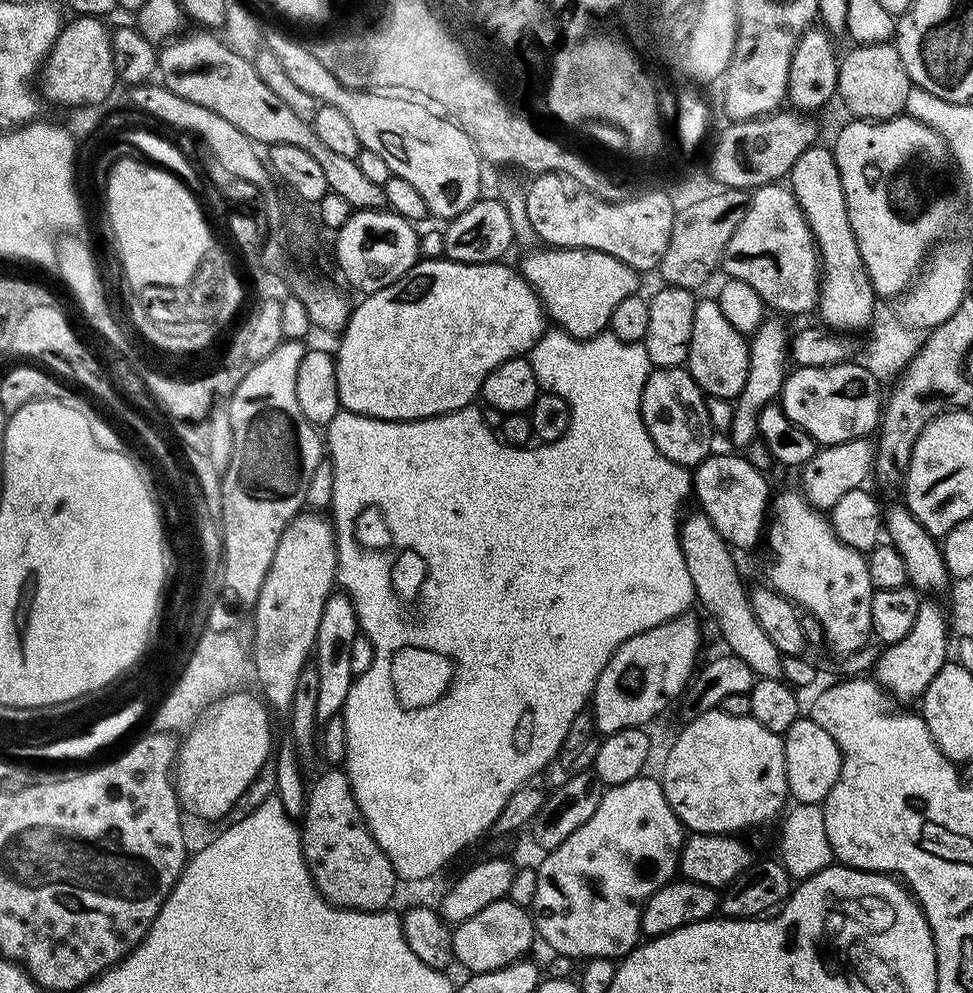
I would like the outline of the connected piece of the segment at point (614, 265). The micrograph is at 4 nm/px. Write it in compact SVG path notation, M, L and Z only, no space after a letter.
M577 248L541 249L525 256L520 273L535 289L547 319L554 320L557 327L576 339L588 339L605 331L614 306L639 291L639 273L613 255Z

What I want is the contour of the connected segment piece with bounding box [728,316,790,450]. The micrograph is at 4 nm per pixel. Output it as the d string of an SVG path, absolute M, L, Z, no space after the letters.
M779 317L766 318L763 323L751 333L749 339L748 374L746 386L737 396L733 412L732 424L728 431L732 447L744 450L746 446L757 443L759 439L760 412L767 404L773 403L780 395L784 386L784 377L788 373L788 349L790 334L787 333Z

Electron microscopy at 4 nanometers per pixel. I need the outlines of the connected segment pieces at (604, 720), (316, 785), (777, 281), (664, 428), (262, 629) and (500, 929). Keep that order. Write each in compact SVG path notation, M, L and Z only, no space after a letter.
M685 614L683 616L677 616L675 620L667 620L664 624L659 624L654 626L650 630L645 632L639 632L634 634L634 638L630 638L627 642L617 650L612 657L610 662L606 662L606 666L602 670L602 674L598 678L596 683L596 689L592 692L590 697L590 711L595 720L595 731L600 734L611 734L617 732L618 730L626 730L627 728L639 728L641 726L648 726L648 723L671 702L672 696L673 700L679 697L683 693L688 681L692 678L694 674L694 669L697 667L698 659L696 660L696 655L700 652L700 628L691 620L691 615Z
M332 768L316 781L311 781L302 815L300 840L308 872L329 904L353 912L383 912L391 905L388 903L398 885L396 868L368 829L352 793L347 771Z
M777 182L751 193L738 230L734 230L730 242L726 242L720 268L725 277L746 282L769 309L777 308L777 313L800 316L817 307L820 265L816 243L791 187Z
M687 367L656 368L649 371L642 390L640 413L654 446L670 462L692 470L713 451L714 429L706 408L704 391L694 382Z
M297 518L284 529L252 612L256 612L252 616L256 640L254 636L251 645L254 676L260 679L259 691L273 709L291 709L298 674L313 655L324 603L338 580L336 537L333 525L325 520Z
M505 898L490 902L486 910L478 910L474 918L466 918L452 928L452 955L457 965L469 968L469 973L493 972L525 959L537 940L536 922L531 911L525 905Z

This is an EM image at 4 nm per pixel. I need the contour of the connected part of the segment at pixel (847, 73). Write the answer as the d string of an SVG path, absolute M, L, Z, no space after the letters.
M895 43L852 46L845 56L843 53L839 57L838 63L838 100L853 112L853 117L875 122L890 120L904 112L906 94L914 85L902 66Z

